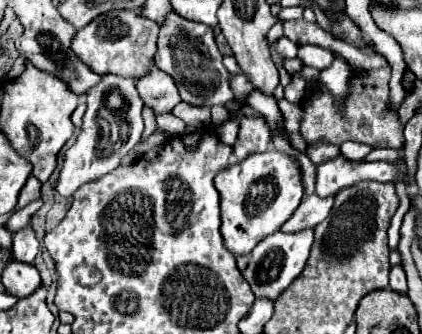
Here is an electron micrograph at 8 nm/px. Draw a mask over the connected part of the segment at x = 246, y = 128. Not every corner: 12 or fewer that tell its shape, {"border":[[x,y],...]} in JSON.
{"border":[[243,116],[233,146],[235,160],[267,150],[271,138],[263,116]]}

